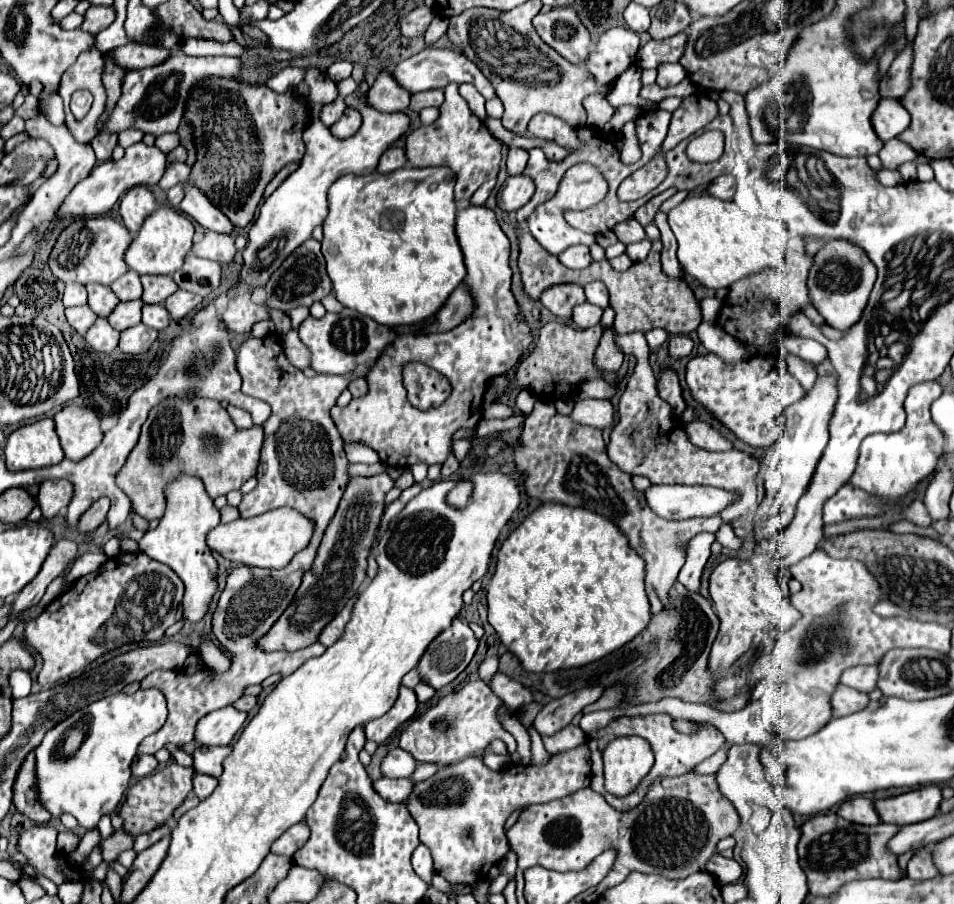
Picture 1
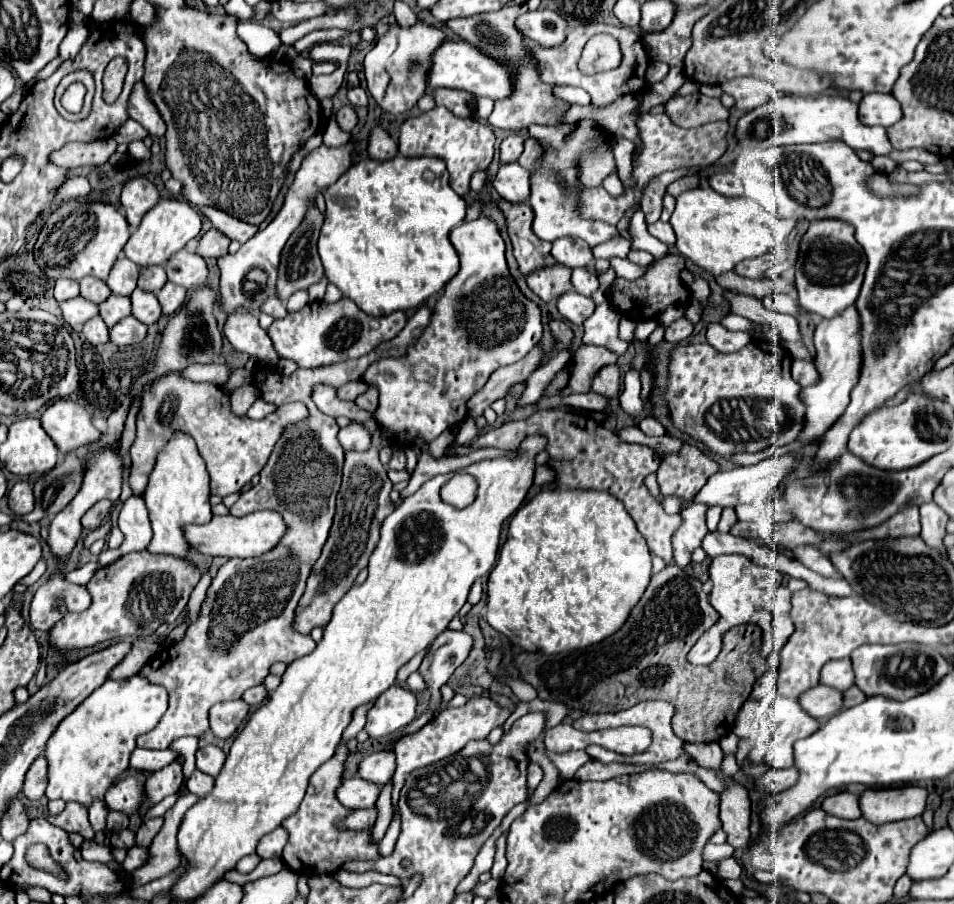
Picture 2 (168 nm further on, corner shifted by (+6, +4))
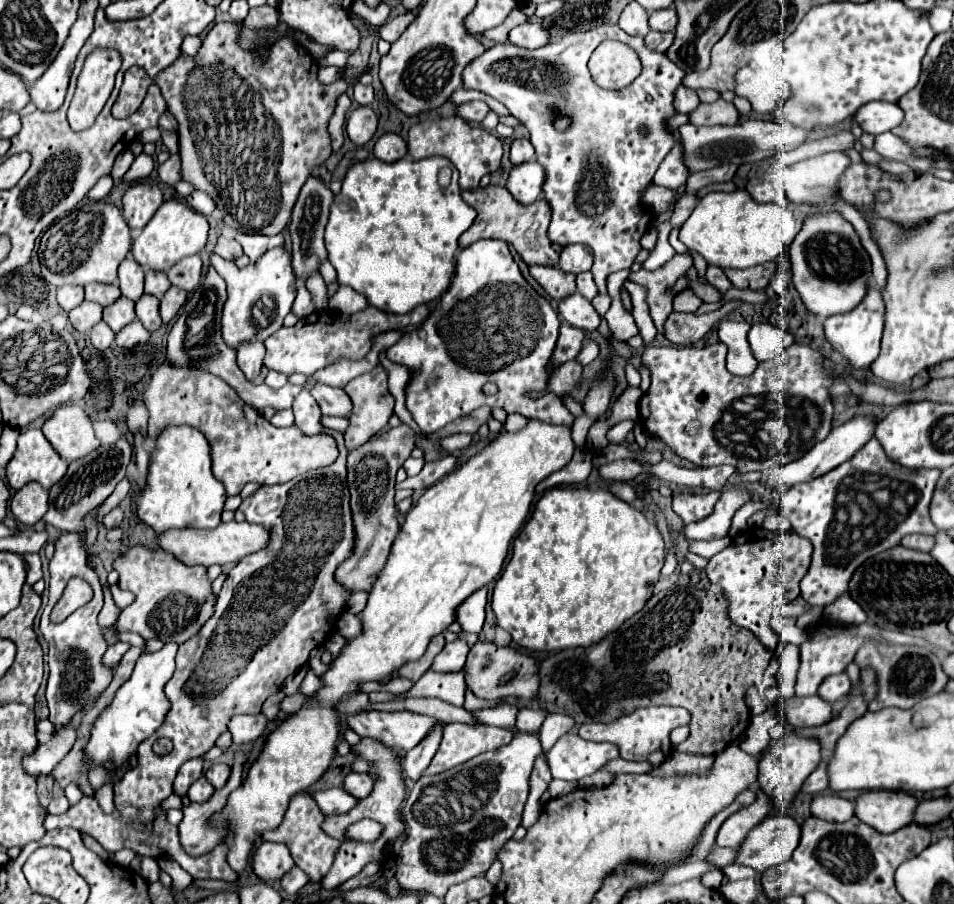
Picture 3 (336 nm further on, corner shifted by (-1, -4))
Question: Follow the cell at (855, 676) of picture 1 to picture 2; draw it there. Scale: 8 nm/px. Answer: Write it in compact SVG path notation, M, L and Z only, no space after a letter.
M850 658L846 660L832 660L830 664L826 664L826 668L822 668L822 684L838 688L838 690L848 690L856 684L856 676L852 670L852 662Z

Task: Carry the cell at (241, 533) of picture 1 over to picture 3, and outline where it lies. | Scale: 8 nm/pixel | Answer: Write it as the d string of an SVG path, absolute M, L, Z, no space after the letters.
M221 522L217 528L213 530L193 530L193 528L183 528L183 530L165 530L161 532L161 536L157 536L159 546L169 552L171 556L175 556L179 562L183 562L185 566L213 566L213 564L237 564L241 558L261 550L265 546L265 542L269 540L265 528L261 528L259 524L249 524L249 522Z

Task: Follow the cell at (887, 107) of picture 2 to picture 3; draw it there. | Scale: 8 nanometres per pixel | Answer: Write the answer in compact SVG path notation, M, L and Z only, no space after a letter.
M869 102L857 110L853 120L857 120L857 124L863 128L863 132L877 136L877 134L889 132L897 124L901 124L903 110L891 102Z

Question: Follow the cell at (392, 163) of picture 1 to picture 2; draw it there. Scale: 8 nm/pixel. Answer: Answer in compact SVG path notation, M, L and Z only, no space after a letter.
M374 128L370 134L368 154L374 160L392 160L398 154L398 142L392 140L382 128Z

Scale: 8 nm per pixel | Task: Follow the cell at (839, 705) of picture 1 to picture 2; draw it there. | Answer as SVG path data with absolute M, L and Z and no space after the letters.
M818 684L810 688L810 692L804 692L800 696L800 704L802 708L806 708L806 712L810 712L810 716L818 720L828 720L842 710L844 700L840 690L830 688L826 684Z

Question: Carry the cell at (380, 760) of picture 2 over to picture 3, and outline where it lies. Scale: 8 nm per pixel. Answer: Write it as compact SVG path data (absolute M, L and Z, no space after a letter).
M351 772L351 774L347 774L347 778L343 780L343 786L341 786L341 788L343 788L347 794L351 794L353 798L361 800L361 798L369 796L369 792L373 790L373 778L371 778L367 772L363 772L363 774Z

